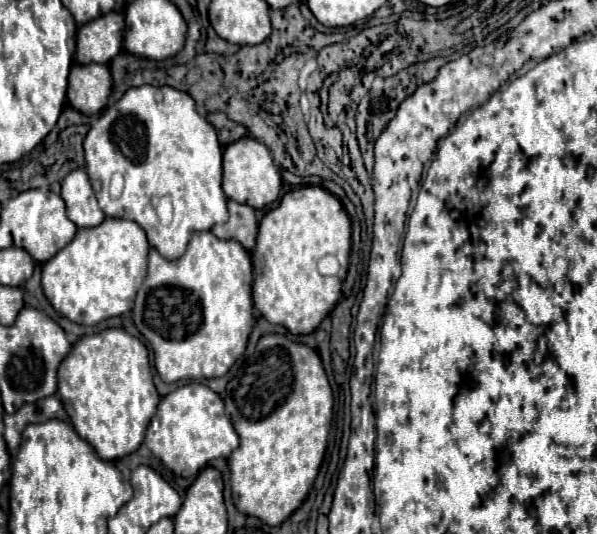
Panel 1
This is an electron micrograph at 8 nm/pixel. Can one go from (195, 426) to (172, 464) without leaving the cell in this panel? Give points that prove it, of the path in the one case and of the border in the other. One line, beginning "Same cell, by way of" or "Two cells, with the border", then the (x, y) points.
Same cell, by way of (179, 435)

